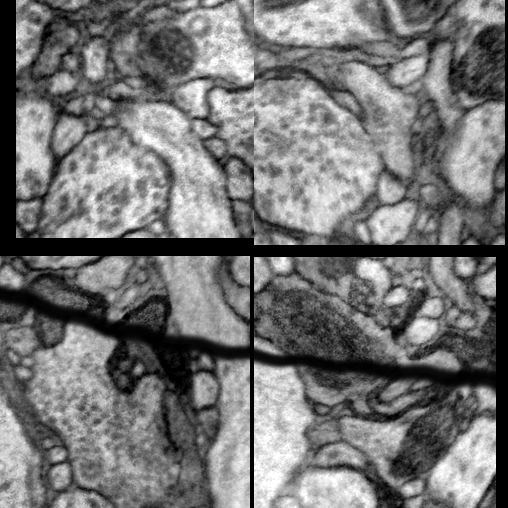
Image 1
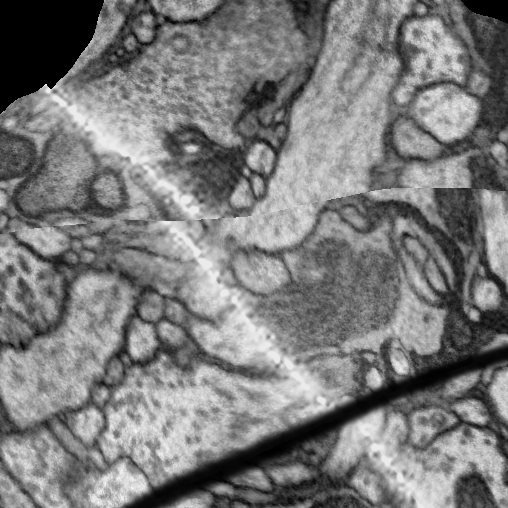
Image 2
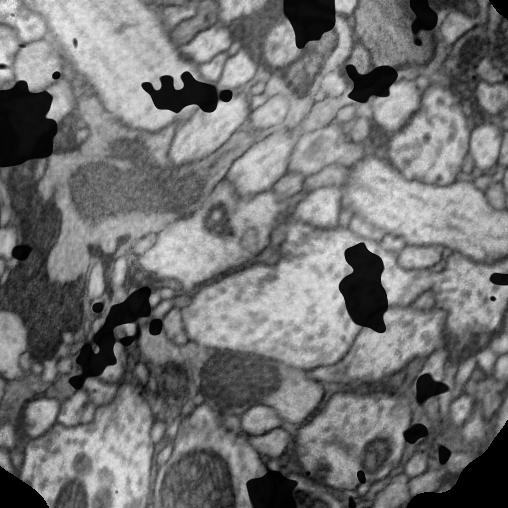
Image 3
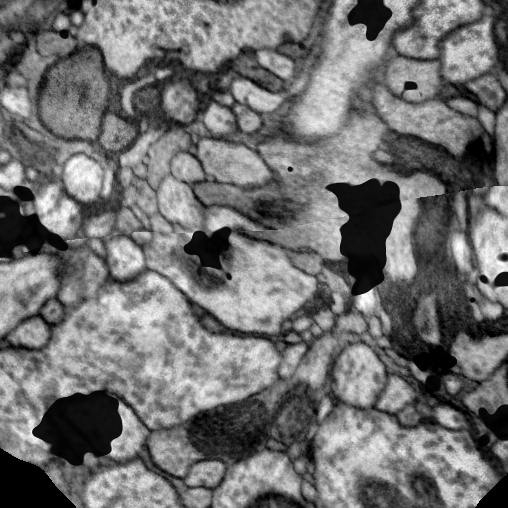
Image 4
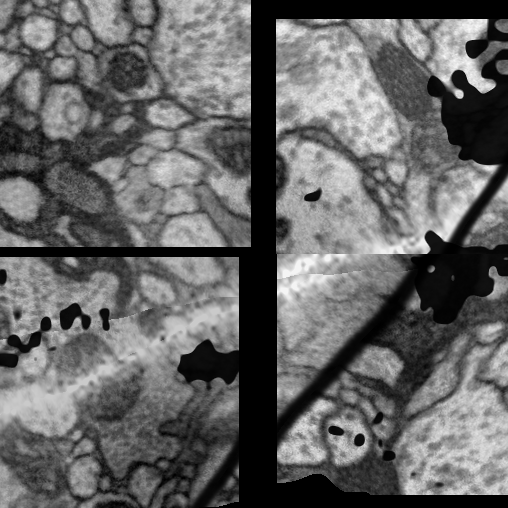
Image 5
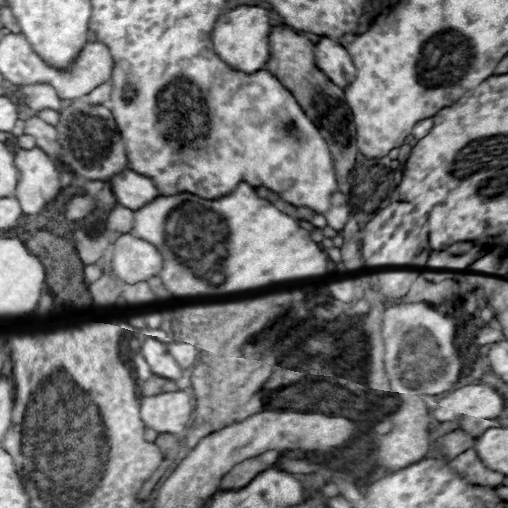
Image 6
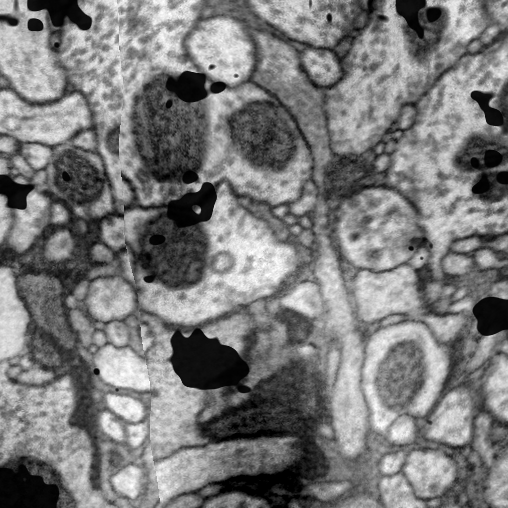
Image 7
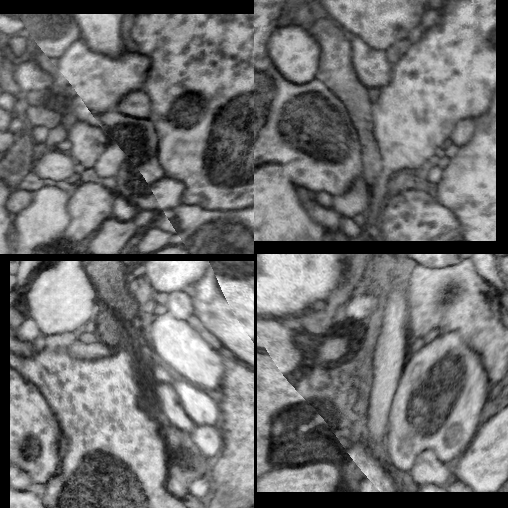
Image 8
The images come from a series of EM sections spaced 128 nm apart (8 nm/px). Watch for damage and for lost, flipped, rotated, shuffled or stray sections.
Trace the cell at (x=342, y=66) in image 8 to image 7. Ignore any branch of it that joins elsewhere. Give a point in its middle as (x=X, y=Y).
(x=280, y=73)

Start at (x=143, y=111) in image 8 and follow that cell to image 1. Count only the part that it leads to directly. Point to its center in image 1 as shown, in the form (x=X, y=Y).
(x=201, y=128)

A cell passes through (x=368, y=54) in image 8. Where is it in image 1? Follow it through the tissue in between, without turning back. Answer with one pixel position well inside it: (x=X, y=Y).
(x=404, y=73)

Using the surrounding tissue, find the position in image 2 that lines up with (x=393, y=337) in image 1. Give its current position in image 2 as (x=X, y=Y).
(x=382, y=352)

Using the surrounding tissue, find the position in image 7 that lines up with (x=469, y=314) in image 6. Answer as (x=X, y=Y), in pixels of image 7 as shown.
(x=464, y=309)

